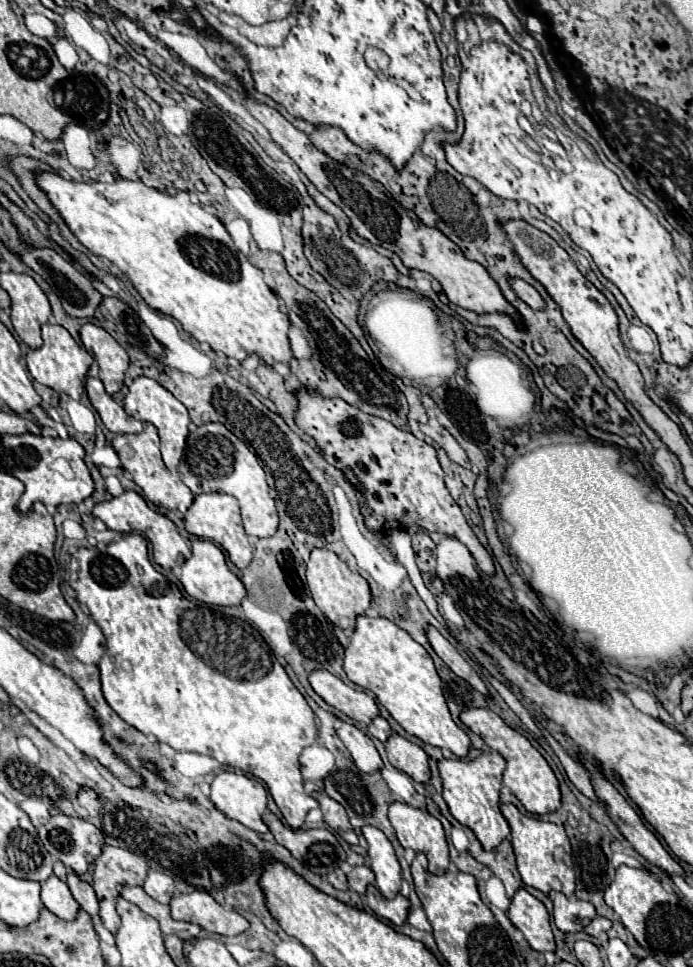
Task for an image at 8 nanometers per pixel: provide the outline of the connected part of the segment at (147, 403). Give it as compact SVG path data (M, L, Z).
M139 376L133 380L133 384L129 386L129 392L123 400L123 408L129 416L133 416L135 420L141 420L141 422L151 422L157 430L159 430L159 438L161 438L161 456L163 456L163 462L165 466L175 472L177 466L179 466L179 460L183 456L183 450L185 450L185 440L187 440L187 426L189 426L189 414L187 414L187 408L169 392L165 390L161 384L157 384L155 380L151 378L145 378L145 376Z

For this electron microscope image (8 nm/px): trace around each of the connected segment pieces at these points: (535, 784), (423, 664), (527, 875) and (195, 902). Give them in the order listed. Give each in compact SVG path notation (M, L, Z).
M471 708L461 712L461 722L471 728L477 736L485 740L487 746L497 750L505 760L507 768L503 772L503 784L517 796L517 800L525 806L527 812L531 814L549 814L561 806L561 792L559 792L559 782L549 768L547 760L531 746L531 742L515 732L511 726L507 726L493 710L489 708Z
M357 616L357 628L345 648L343 662L347 678L365 690L371 690L405 732L417 736L425 744L447 748L459 758L467 756L471 746L469 736L453 722L449 714L441 692L441 678L431 656L395 622L387 618Z
M501 804L501 814L505 816L511 828L511 844L517 858L517 870L523 882L545 894L549 894L551 890L559 890L567 898L571 898L575 892L575 872L571 860L571 844L563 826L539 818L529 818L521 814L513 804Z
M205 892L177 894L173 902L169 902L171 918L183 920L201 926L207 932L221 936L237 936L249 928L249 922L231 908L217 904Z

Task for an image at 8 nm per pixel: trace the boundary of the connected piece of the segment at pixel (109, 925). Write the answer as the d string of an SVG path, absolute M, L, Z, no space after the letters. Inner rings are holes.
M103 846L101 856L95 860L93 890L101 904L101 920L109 932L117 932L121 918L115 912L115 902L123 886L143 886L147 876L147 864L133 852Z

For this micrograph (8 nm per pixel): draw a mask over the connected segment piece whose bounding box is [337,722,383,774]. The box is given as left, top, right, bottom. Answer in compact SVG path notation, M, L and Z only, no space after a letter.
M343 722L339 726L337 734L343 740L343 744L347 746L347 750L351 752L351 756L361 772L373 774L373 772L379 772L383 768L383 760L381 760L379 752L375 750L373 740L367 734L363 734L359 728Z

